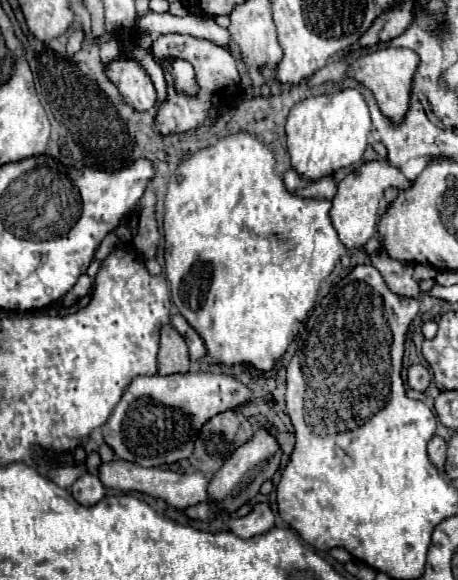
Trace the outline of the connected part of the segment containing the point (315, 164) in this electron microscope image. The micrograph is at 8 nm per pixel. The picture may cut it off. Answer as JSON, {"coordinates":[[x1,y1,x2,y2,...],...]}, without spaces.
{"coordinates":[[340,89,336,93,314,95,296,103,286,121,286,143,292,167,304,177,320,179,338,169,358,163,366,151,370,135,370,111,358,89]]}

